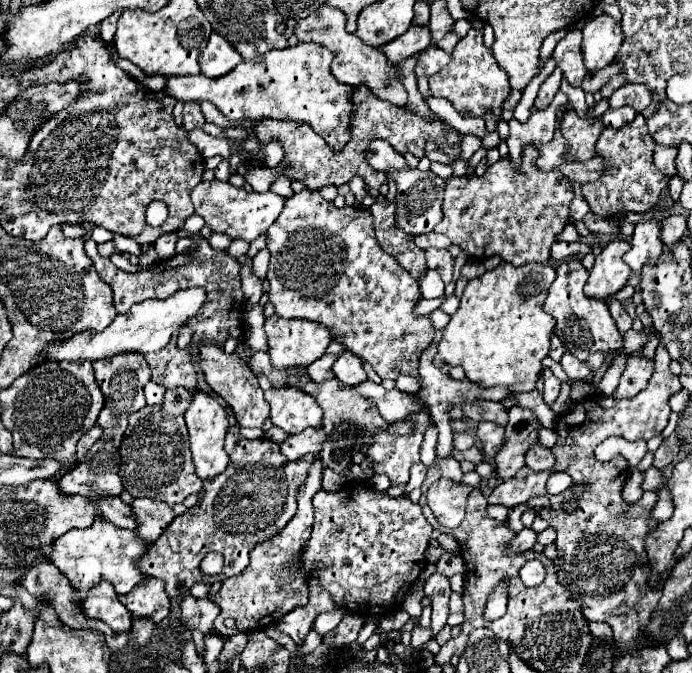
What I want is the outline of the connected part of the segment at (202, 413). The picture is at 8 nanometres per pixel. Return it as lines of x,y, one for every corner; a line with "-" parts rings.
197,391
187,413
185,413
185,421
189,427
189,443
191,443
191,453
193,453
197,477
199,479
217,477
219,473
223,473
227,469
227,463
229,463
229,455
223,449
227,427
229,427
229,419
227,419
225,409
211,395

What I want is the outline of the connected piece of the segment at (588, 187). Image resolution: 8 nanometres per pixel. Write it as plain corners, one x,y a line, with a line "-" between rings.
639,113
633,125
625,125
623,129
605,127
599,137
597,155
605,161
603,175
583,185
583,199
589,203
591,211
603,219
617,219
627,213
645,213
657,207
663,193
669,191
669,175
661,173
653,163
653,147
655,141
647,131
647,121

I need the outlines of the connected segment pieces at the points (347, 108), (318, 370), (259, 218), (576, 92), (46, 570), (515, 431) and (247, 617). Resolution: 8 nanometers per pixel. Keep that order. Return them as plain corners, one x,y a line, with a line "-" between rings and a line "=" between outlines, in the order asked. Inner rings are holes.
297,43
283,51
271,51
263,57
239,63
231,73
219,79
195,77
169,77
165,93
179,101
203,99
213,103
229,121
261,121
279,119
307,123
325,139
325,143
337,153
351,139
351,117
355,113
351,95
353,87
339,83
331,73
333,53
317,43
=
325,353
325,355
319,357
317,361
313,361
313,363
307,367
311,379
317,381
317,383
323,383
323,381
327,381
327,379
333,379
335,375
333,375
333,369
331,369
331,367
333,367
333,363
337,361
337,357
339,357
339,355
329,355
329,353
=
219,179
201,181
191,191
191,199
195,201
195,213
199,213
205,219
205,223
211,227
213,233
225,233
231,239
243,239
247,243
257,239
269,229
269,225
279,217
285,201
285,197
275,195
271,191
247,193
243,187
233,187
231,183
=
563,79
563,83
561,83
561,91
569,97
569,103
573,105
573,109
579,111
583,119
589,119
589,117
587,117
587,105
585,105
585,93
583,93
579,87
567,85
565,79
=
37,557
35,559
35,565
27,571
27,575
25,575
25,579
21,579
23,581
23,585
25,585
25,589
31,593
31,595
41,595
41,597
45,597
49,603
51,603
51,607
55,609
55,613
59,615
59,621
63,621
65,625
69,625
71,629
97,629
97,631
101,631
103,635
105,635
105,639
107,639
107,645
109,645
109,649
115,653
115,651
125,651
127,647
129,647
129,631
127,633
119,633
119,635
115,635
115,631
111,629
111,627
107,627
103,621
97,621
97,619
89,619
89,617
85,617
85,613
83,613
83,609
81,609
81,599
79,599
79,595
75,593
75,589
71,589
71,583
67,581
67,577
63,577
61,573
57,573
57,569
55,569
55,565
53,563
49,563
49,561
43,561
43,557
=
513,407
509,411
509,423
505,427
507,441
495,455
497,473
501,479
509,479
525,467
525,453
539,443
539,429
541,425
531,409
=
317,459
311,469
309,475
303,483
303,487
299,489
297,501
299,501
299,509
295,513
295,517
285,525
285,529
281,529
279,535
271,537
271,541
265,541
263,545
257,545
251,551
251,563
235,577
225,579
221,585
219,595
215,595
215,603
221,607
219,617
215,619
213,627
219,635
233,635
233,633
243,633
243,631
255,631
267,625
277,623
285,613
293,611
295,607
303,607
309,601
309,587
305,583
305,573
299,565
299,553
311,533
311,525
313,525
313,505
311,499
313,495
321,489
321,473
323,473
323,463
-
233,617
237,621
235,629
227,629
225,627
225,619

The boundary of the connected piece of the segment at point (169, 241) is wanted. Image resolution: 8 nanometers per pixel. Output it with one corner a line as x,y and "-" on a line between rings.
163,233
163,237
159,237
155,241
155,249
159,253
161,259
171,259
175,255
175,243
177,243
177,233

